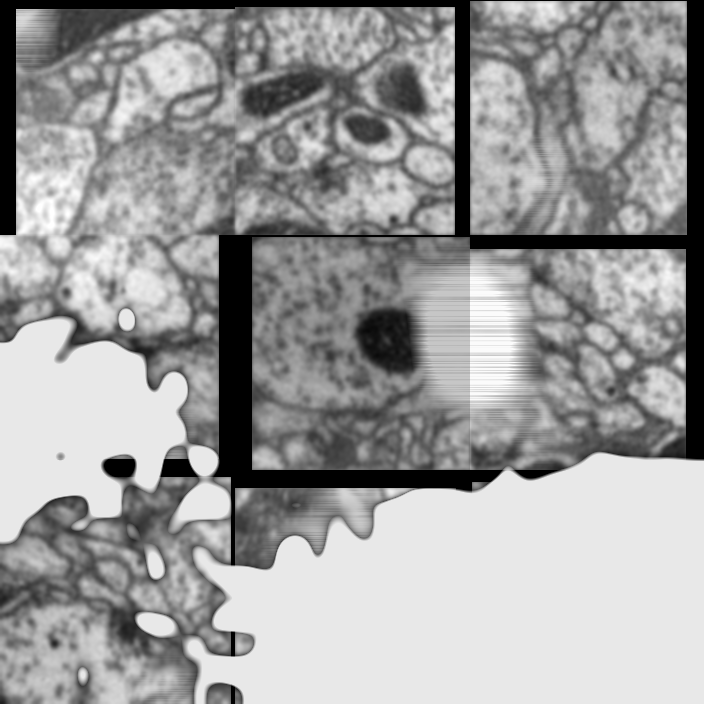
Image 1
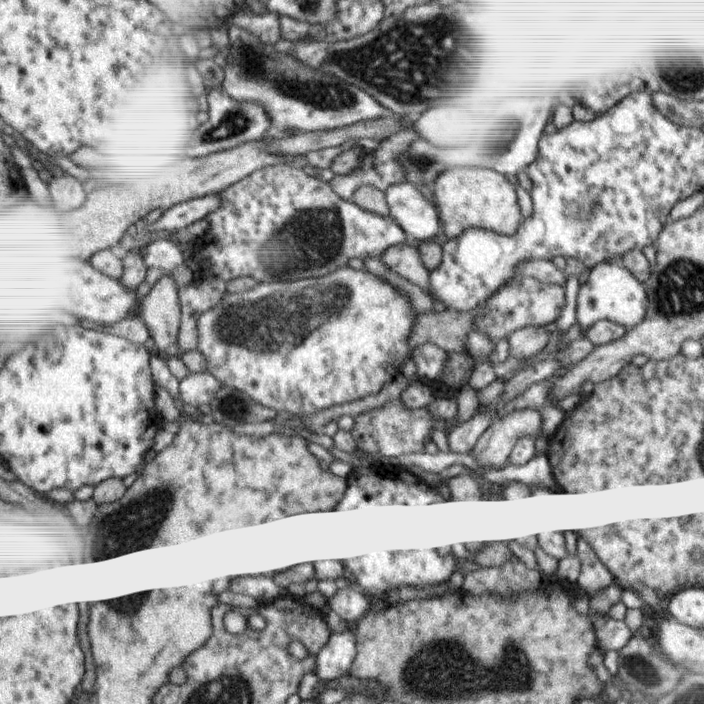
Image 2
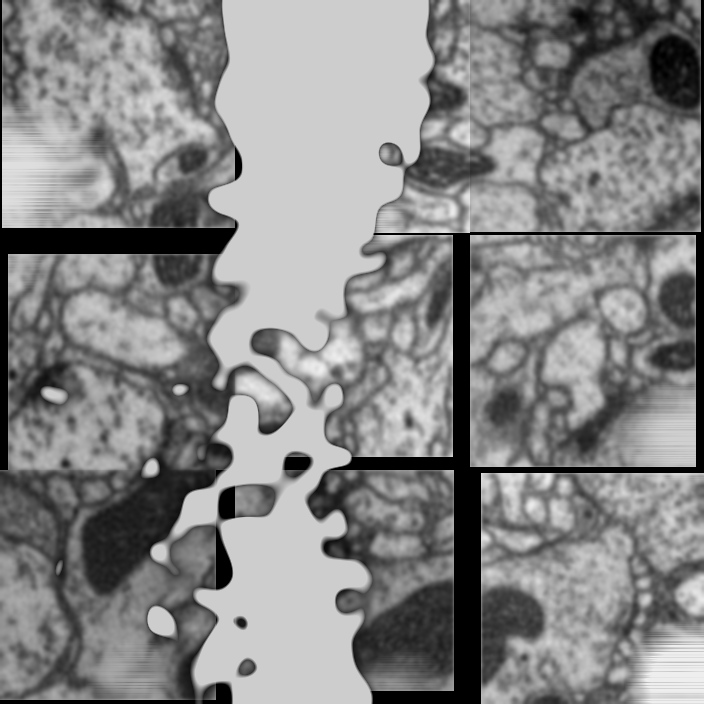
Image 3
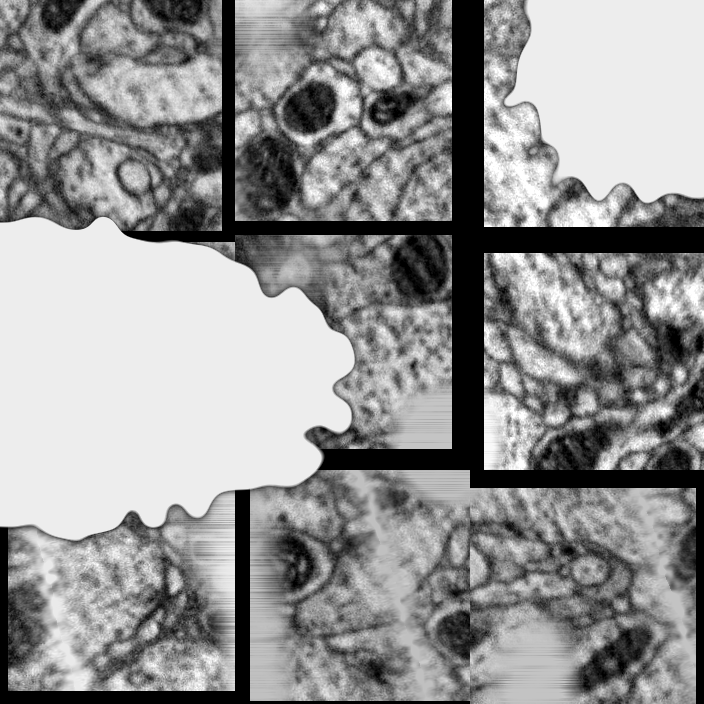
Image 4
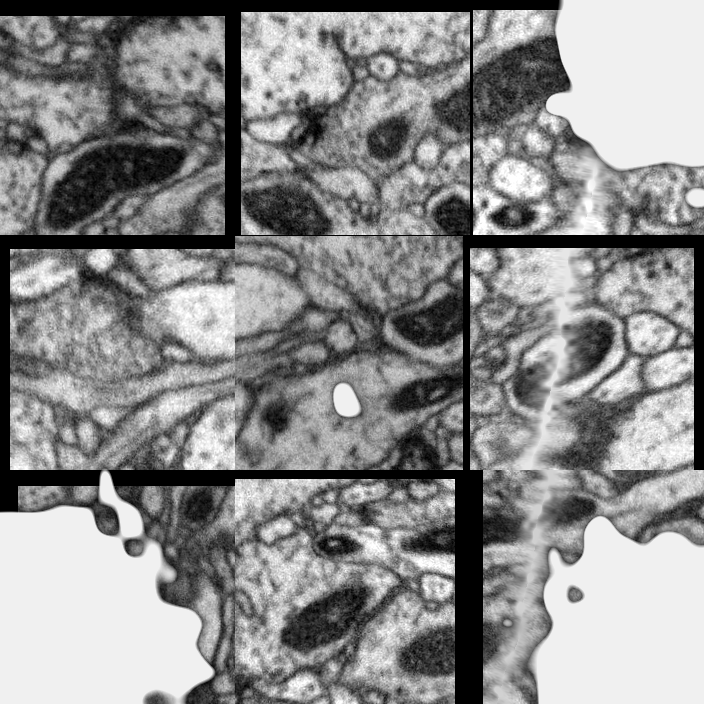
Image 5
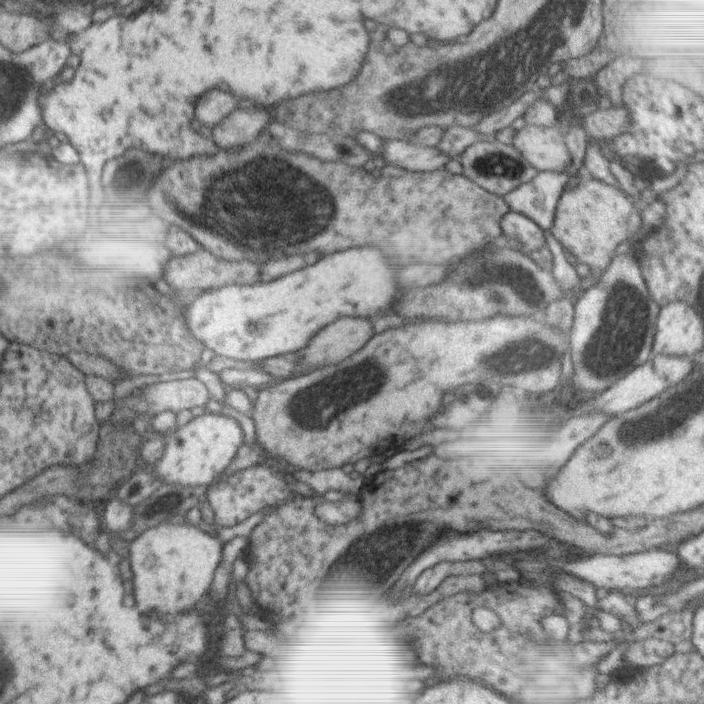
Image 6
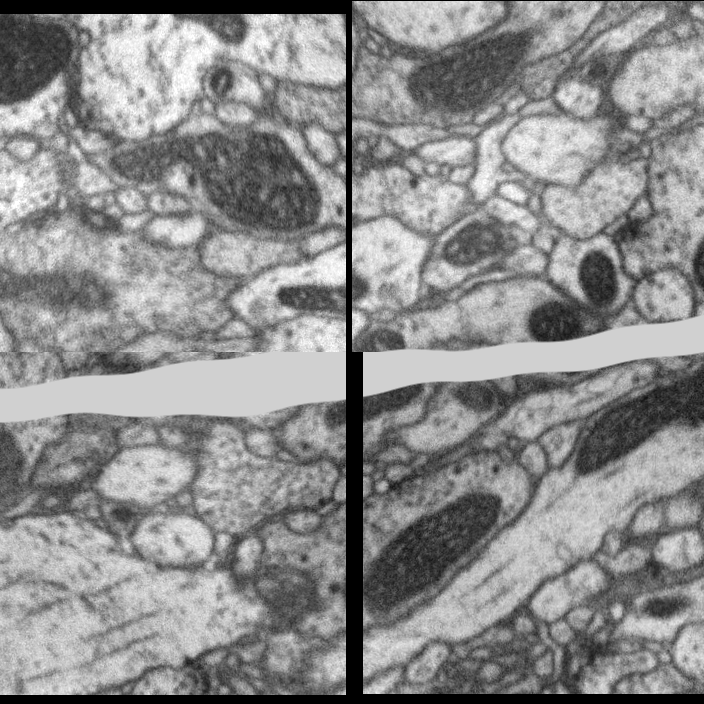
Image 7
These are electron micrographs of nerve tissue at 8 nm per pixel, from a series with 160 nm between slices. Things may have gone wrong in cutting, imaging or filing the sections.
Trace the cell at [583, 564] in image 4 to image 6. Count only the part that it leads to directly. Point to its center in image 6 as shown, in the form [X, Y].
[333, 344]

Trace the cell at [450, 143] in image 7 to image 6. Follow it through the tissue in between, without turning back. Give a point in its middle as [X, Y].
[410, 156]

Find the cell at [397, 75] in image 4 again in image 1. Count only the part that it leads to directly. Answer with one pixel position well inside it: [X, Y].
[177, 68]

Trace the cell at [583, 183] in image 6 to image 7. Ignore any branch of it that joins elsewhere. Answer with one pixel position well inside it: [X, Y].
[581, 210]

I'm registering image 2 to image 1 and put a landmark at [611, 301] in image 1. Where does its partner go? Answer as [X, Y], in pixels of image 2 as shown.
[608, 542]

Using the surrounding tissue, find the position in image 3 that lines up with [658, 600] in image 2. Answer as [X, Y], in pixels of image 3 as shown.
[663, 584]

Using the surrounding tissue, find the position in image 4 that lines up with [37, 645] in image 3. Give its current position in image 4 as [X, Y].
[534, 171]

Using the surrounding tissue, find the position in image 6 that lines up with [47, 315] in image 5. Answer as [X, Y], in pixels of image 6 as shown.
[60, 309]

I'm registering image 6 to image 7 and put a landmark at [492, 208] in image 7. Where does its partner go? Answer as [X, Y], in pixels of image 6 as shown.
[523, 215]

